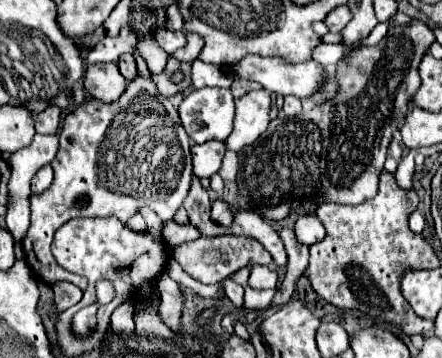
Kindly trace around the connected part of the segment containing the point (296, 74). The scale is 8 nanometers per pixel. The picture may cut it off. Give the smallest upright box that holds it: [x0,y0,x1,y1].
[232,54,324,98]

